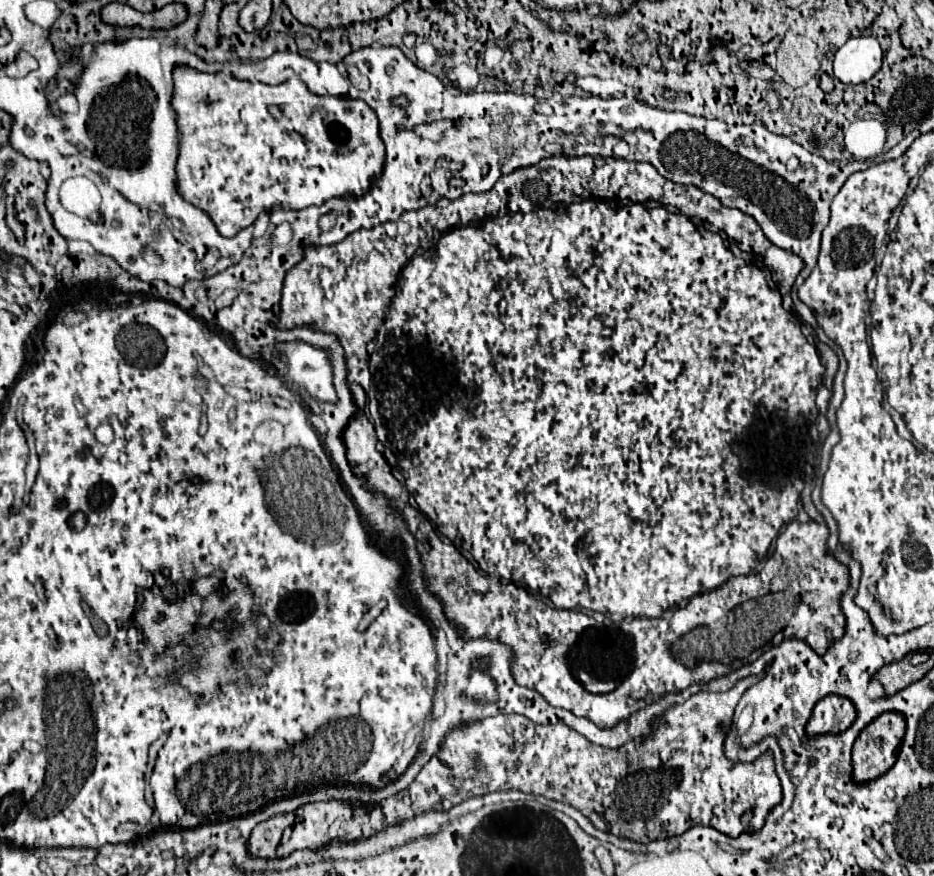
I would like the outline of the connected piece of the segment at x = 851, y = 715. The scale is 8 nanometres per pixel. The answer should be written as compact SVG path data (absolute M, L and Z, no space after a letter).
M827 695L821 699L813 715L805 727L809 737L815 735L839 735L847 731L855 721L855 707L849 699L837 697L837 695Z

